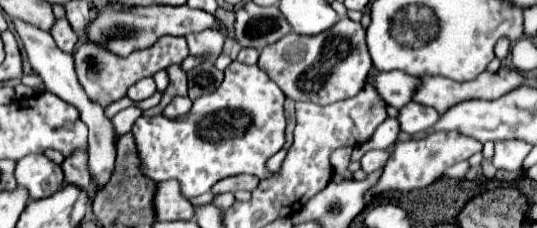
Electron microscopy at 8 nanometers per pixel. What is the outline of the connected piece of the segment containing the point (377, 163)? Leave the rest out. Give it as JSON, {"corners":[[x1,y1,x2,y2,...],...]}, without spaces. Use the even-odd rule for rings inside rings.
{"corners":[[369,150,363,158,361,158,361,168,371,174,375,170,381,170,385,166,385,162,389,160,391,152,389,150]]}

